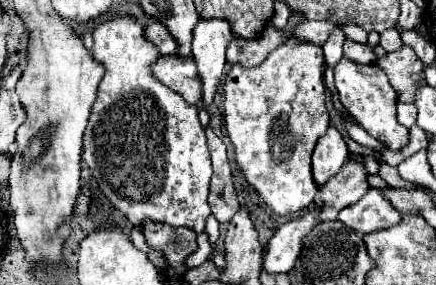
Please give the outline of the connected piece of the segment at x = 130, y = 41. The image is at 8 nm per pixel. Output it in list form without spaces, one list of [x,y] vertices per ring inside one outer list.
[[[117,16],[101,22],[93,30],[95,44],[91,56],[105,66],[105,76],[99,84],[99,96],[83,134],[83,162],[91,168],[99,190],[139,232],[143,232],[143,220],[151,220],[169,226],[185,226],[201,234],[205,230],[205,220],[211,214],[207,194],[213,174],[205,130],[199,124],[197,106],[187,104],[179,94],[153,78],[151,64],[159,58],[159,50],[145,40],[143,28],[145,26],[137,24],[133,16]]]

